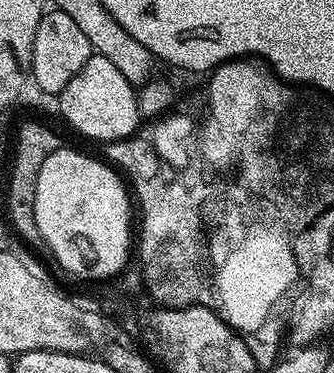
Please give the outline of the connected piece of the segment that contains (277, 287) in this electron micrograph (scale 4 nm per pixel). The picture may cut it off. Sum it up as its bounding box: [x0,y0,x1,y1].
[204,234,299,335]

